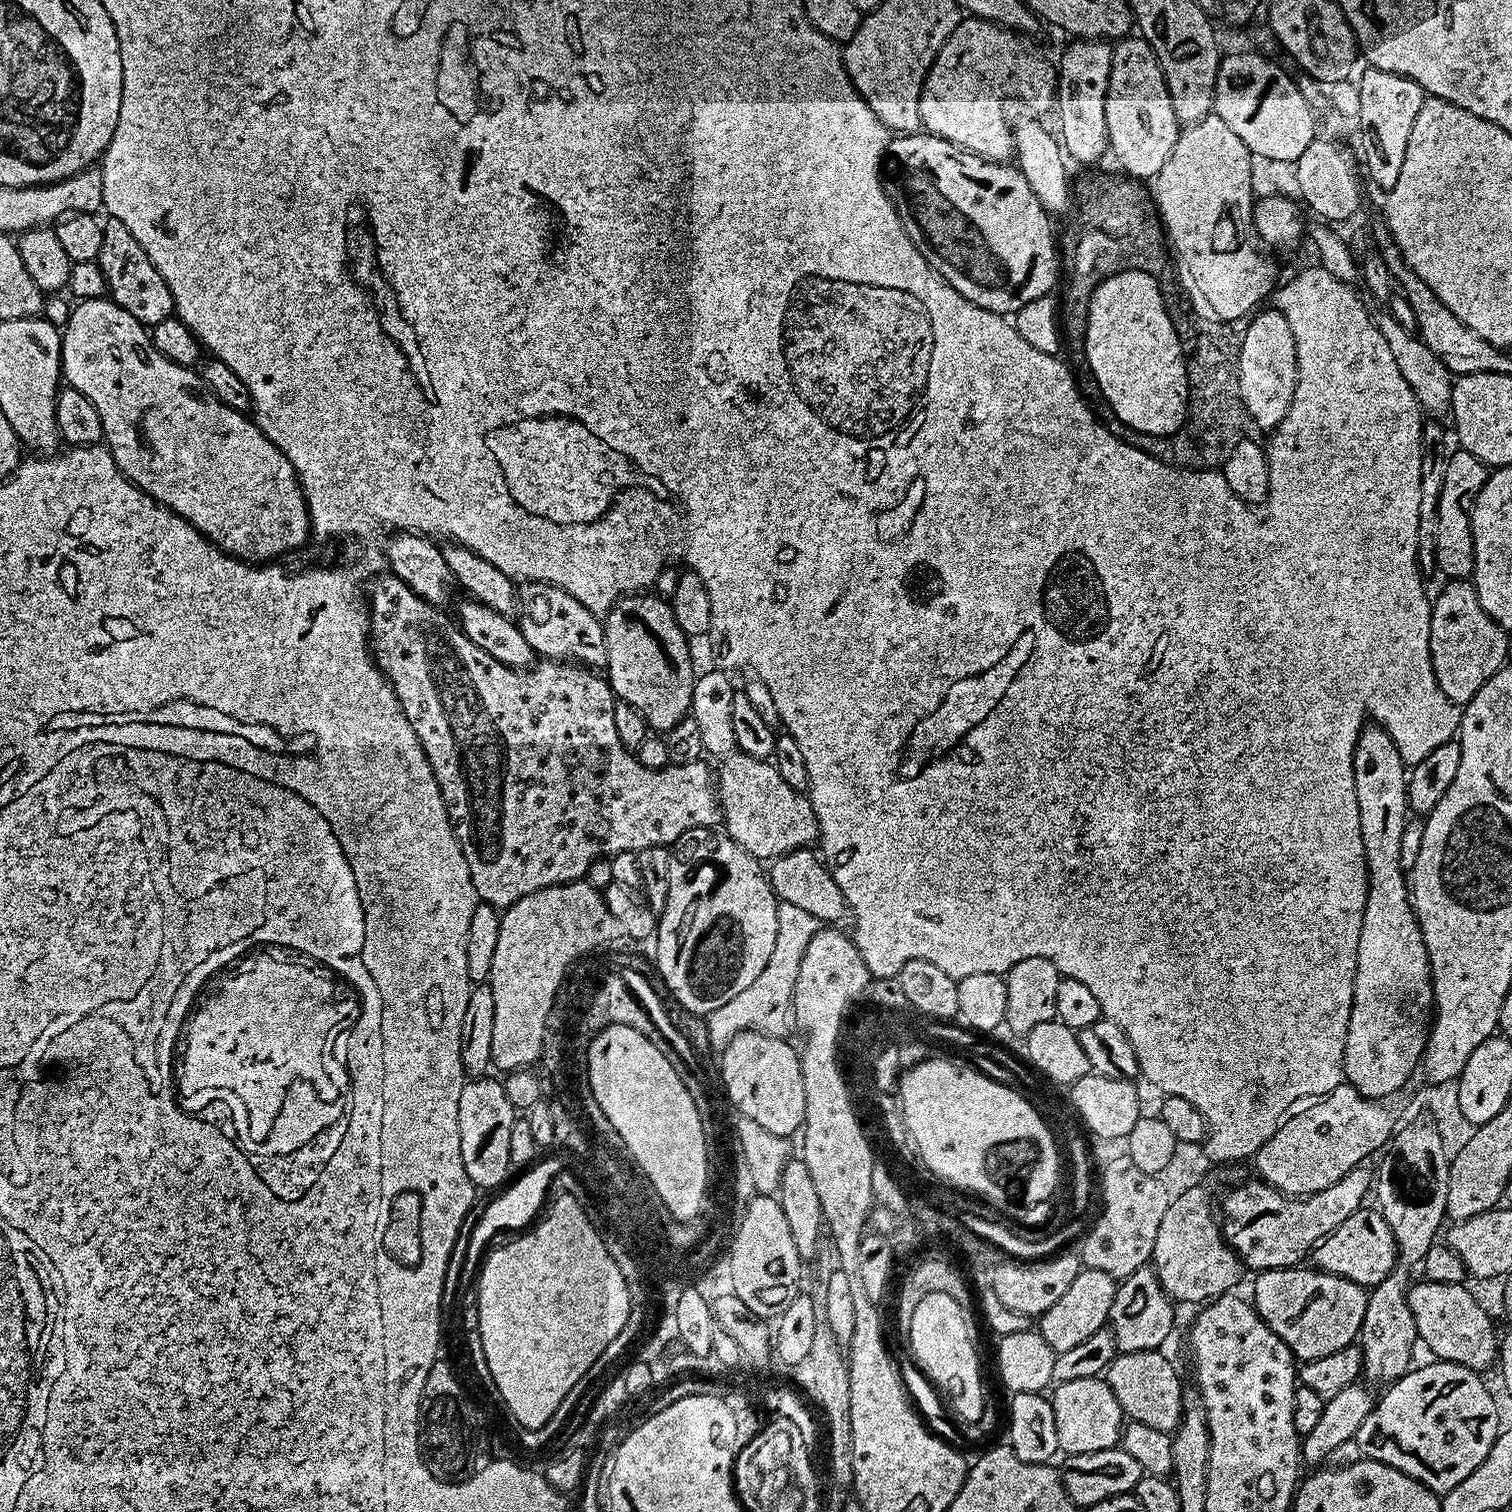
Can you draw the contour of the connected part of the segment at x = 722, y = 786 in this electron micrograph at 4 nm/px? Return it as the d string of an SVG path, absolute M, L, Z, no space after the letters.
M739 750L729 752L719 764L720 772L718 768L714 779L723 827L728 837L755 860L771 862L796 848L809 847L819 837L814 806L805 793L795 792L782 780L775 764Z

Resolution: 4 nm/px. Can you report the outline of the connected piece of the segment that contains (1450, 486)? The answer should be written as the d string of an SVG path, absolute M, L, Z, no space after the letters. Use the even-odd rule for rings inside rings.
M1463 450L1451 453L1446 462L1446 478L1442 478L1442 494L1438 498L1438 530L1436 531L1436 568L1448 580L1471 577L1474 566L1471 507L1476 495L1488 481L1489 465Z

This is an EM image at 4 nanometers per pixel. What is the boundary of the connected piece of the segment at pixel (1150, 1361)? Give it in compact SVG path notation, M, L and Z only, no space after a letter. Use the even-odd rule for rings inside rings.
M1163 1351L1154 1352L1122 1352L1111 1360L1106 1369L1106 1379L1114 1398L1118 1398L1118 1406L1124 1411L1129 1421L1137 1420L1146 1426L1154 1426L1154 1430L1175 1433L1180 1425L1180 1418L1184 1415L1185 1393L1180 1392L1180 1376L1176 1368L1164 1357Z

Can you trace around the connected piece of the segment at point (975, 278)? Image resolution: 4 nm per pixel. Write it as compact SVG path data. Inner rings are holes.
M900 134L889 139L882 161L882 183L918 254L962 298L988 312L1014 314L1026 302L1049 295L1058 284L1058 244L1052 240L1050 213L1038 202L1019 167L997 163L931 134Z

